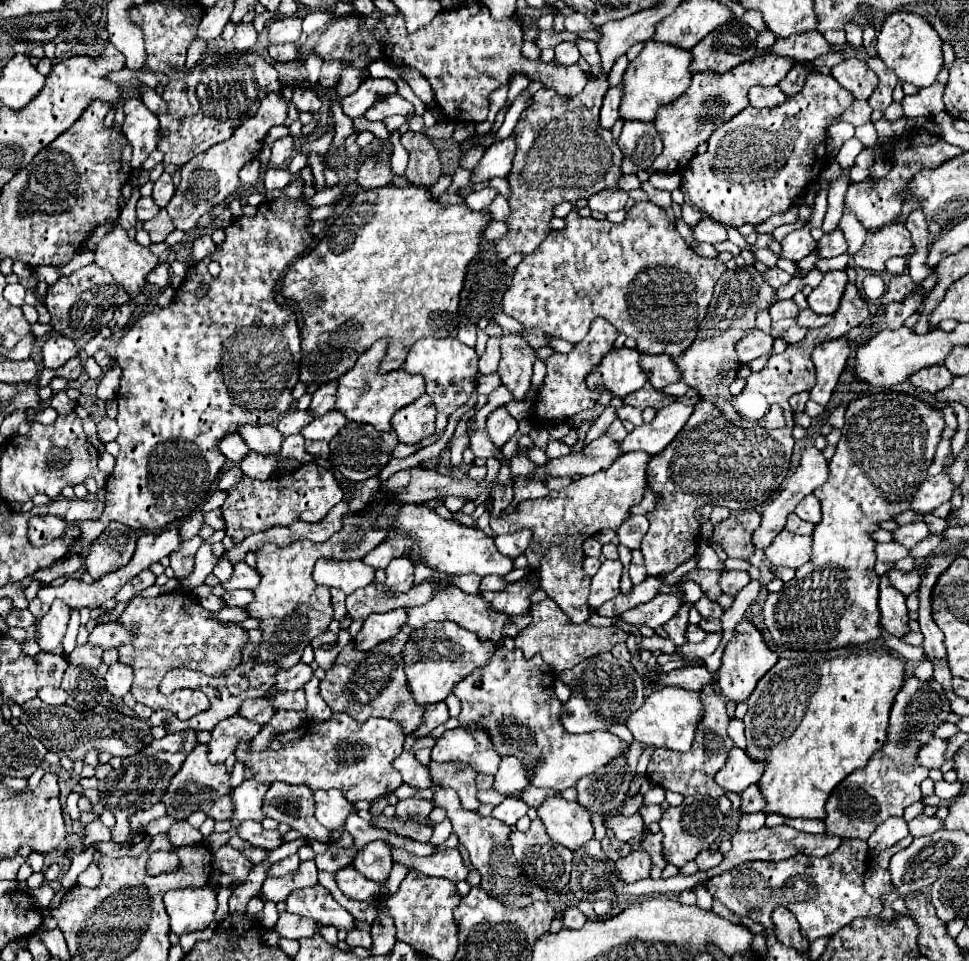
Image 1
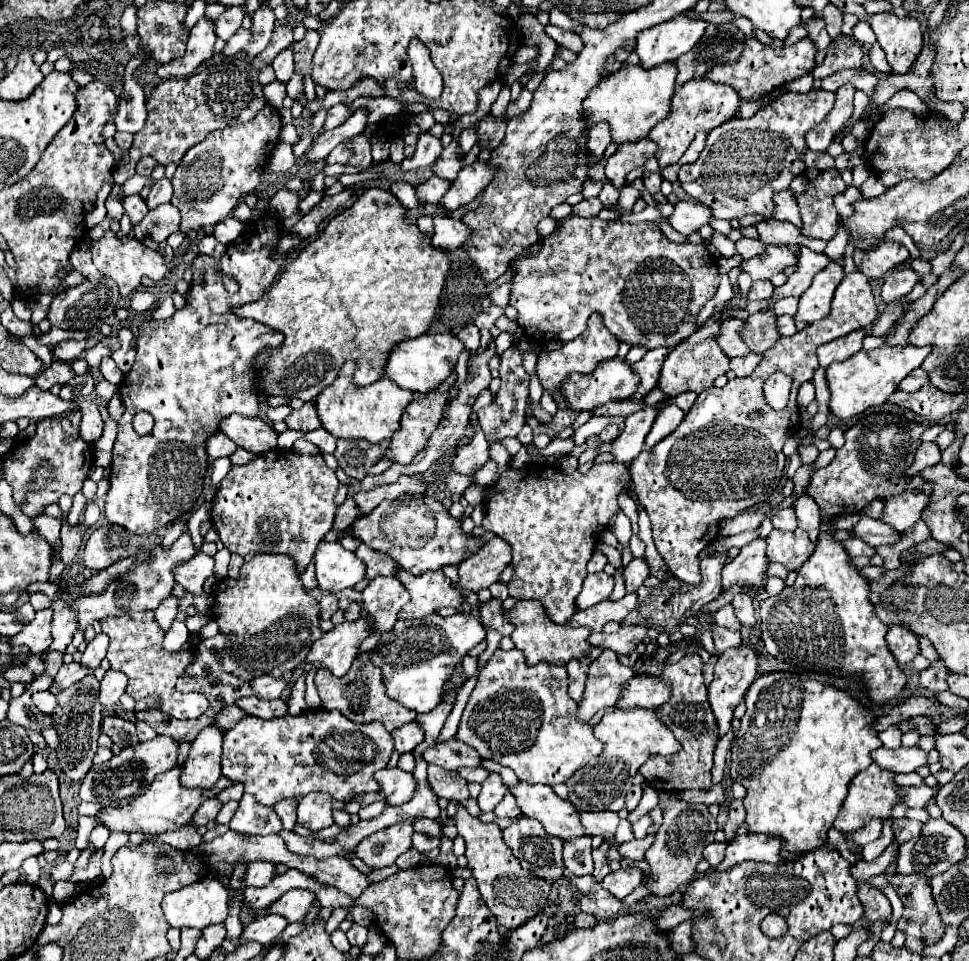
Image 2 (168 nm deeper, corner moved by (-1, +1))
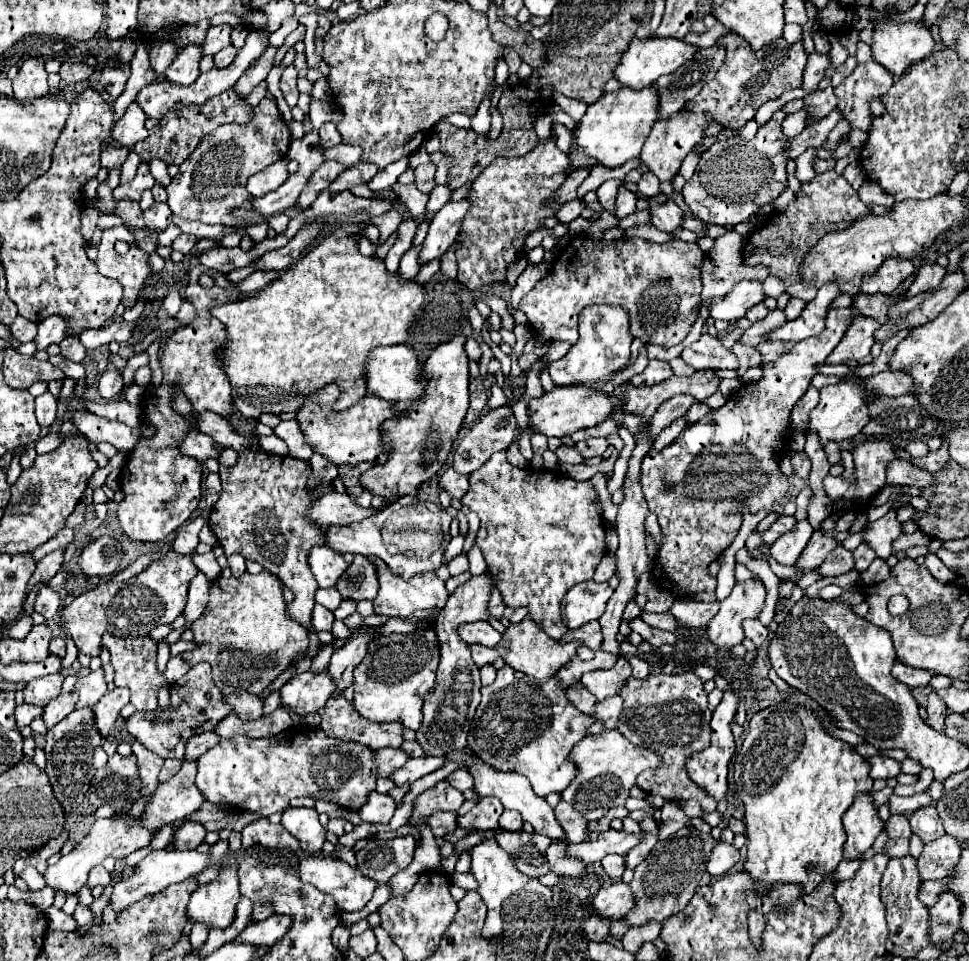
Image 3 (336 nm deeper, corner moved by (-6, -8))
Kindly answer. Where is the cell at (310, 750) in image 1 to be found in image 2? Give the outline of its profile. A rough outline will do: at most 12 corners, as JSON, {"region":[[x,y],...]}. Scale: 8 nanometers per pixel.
{"region":[[338,711],[246,717],[222,775],[262,805],[378,791],[394,739]]}

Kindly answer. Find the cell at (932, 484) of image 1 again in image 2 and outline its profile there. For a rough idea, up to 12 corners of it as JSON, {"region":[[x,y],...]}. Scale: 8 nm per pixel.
{"region":[[912,489],[886,501],[882,521],[906,531],[932,495]]}

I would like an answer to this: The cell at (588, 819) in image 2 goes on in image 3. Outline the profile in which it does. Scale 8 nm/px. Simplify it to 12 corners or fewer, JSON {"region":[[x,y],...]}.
{"region":[[565,800],[555,806],[555,818],[569,844],[587,840],[587,820]]}

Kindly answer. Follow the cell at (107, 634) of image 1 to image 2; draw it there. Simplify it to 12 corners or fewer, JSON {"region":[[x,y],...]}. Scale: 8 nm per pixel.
{"region":[[98,633],[82,653],[82,663],[96,669],[106,655],[108,637]]}

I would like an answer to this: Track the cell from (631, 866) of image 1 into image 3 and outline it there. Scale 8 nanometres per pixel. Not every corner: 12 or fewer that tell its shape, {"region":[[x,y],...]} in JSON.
{"region":[[623,882],[601,886],[593,912],[609,922],[631,910]]}

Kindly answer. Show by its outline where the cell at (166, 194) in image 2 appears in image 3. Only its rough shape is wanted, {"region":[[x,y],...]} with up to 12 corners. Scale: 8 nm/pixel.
{"region":[[155,202],[145,216],[145,230],[163,232],[171,224],[171,210]]}

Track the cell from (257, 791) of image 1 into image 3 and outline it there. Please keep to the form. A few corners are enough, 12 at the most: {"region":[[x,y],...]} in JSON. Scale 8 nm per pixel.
{"region":[[265,818],[241,830],[243,848],[291,846],[295,840],[283,826]]}

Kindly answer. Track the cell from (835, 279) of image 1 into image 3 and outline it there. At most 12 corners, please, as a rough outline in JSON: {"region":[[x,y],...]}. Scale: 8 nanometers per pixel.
{"region":[[837,282],[817,290],[797,320],[771,330],[767,340],[801,342],[821,334]]}

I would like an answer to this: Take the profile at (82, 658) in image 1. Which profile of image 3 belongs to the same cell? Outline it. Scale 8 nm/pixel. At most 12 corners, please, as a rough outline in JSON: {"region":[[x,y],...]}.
{"region":[[71,694],[53,698],[43,708],[47,730],[67,718]]}

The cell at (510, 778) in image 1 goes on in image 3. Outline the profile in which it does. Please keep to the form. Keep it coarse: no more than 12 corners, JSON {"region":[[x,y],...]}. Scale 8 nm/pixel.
{"region":[[481,798],[459,816],[461,830],[497,830],[503,806]]}

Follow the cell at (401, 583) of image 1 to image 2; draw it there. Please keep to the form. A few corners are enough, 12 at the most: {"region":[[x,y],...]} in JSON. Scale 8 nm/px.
{"region":[[396,575],[376,577],[362,591],[376,631],[392,631],[410,593]]}

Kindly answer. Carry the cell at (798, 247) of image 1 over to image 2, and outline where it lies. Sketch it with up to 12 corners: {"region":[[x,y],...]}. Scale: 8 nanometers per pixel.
{"region":[[768,245],[762,255],[744,261],[752,281],[796,265],[788,245]]}

